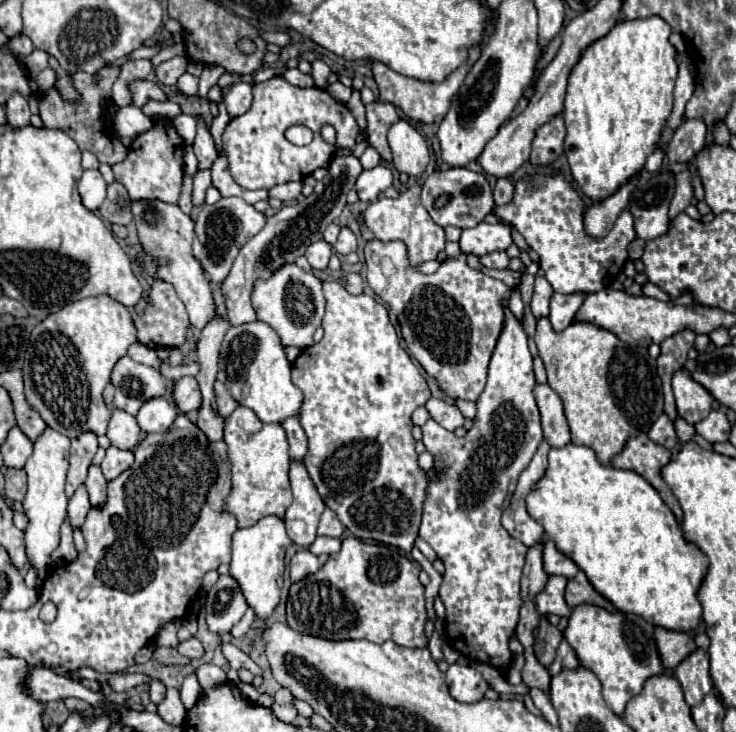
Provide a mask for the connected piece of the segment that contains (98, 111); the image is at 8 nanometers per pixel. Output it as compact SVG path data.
M104 66L98 74L100 74L100 84L94 84L94 76L90 76L90 74L82 74L82 72L72 74L74 86L78 86L78 92L82 96L82 102L78 102L78 104L62 102L60 94L54 88L44 92L44 96L38 98L40 118L42 118L46 128L56 128L56 130L66 132L78 144L80 150L90 150L90 152L96 154L96 158L100 162L106 162L106 164L112 166L116 162L122 162L126 158L126 154L128 154L128 148L122 146L122 142L120 142L120 138L116 134L102 132L104 126L108 124L108 120L102 118L106 114L106 108L102 106L102 98L104 96L110 98L110 90L112 90L114 78L118 78L118 66Z

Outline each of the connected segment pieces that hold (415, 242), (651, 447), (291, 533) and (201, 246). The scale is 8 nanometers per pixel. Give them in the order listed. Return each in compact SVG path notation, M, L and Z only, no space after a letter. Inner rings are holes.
M418 184L406 188L396 198L378 198L376 202L370 202L364 212L364 224L382 242L390 242L390 240L404 242L412 266L418 266L428 260L436 260L438 252L444 250L444 242L446 242L444 230L440 226L434 226L434 222L430 222L430 214L426 214L426 208L420 204Z
M640 434L638 438L630 438L630 442L626 444L624 452L618 454L614 460L612 460L612 466L618 468L618 470L630 470L630 472L636 472L640 474L646 482L650 482L656 492L662 496L664 504L674 512L676 520L682 524L682 510L680 510L680 504L678 500L674 498L672 490L668 488L668 484L662 480L660 472L662 468L670 462L672 454L670 450L650 442L650 438L646 434Z
M302 462L292 464L290 472L300 472L298 478L290 480L292 484L292 504L286 512L286 532L292 544L298 548L308 548L316 538L316 528L322 512L326 510L322 498L318 498L317 490L310 478L306 478L306 468Z
M222 198L220 202L208 206L204 204L200 214L194 220L194 242L192 242L192 256L200 262L204 272L210 278L212 286L218 286L226 280L232 262L238 254L238 250L262 230L266 224L266 216L256 212L254 206L248 202L242 202L242 198Z

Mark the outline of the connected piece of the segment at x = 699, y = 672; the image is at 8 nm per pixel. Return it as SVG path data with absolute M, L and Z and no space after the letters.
M698 648L674 670L676 678L680 674L680 686L684 690L684 698L688 706L696 706L712 690L712 678L708 666L710 666L708 654Z

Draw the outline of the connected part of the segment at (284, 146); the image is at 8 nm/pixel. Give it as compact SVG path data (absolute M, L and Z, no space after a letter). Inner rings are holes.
M274 76L266 82L252 84L252 106L246 114L236 116L228 122L222 140L224 140L224 154L228 158L230 174L238 186L244 190L270 190L276 184L284 184L290 180L304 180L316 168L326 168L332 160L334 146L328 144L320 130L324 124L334 126L336 130L336 144L344 148L356 146L356 136L360 132L358 122L354 120L352 112L346 104L336 102L326 90L322 88L298 88L292 86L284 76ZM292 124L304 124L314 132L312 144L298 148L284 138L284 132Z

